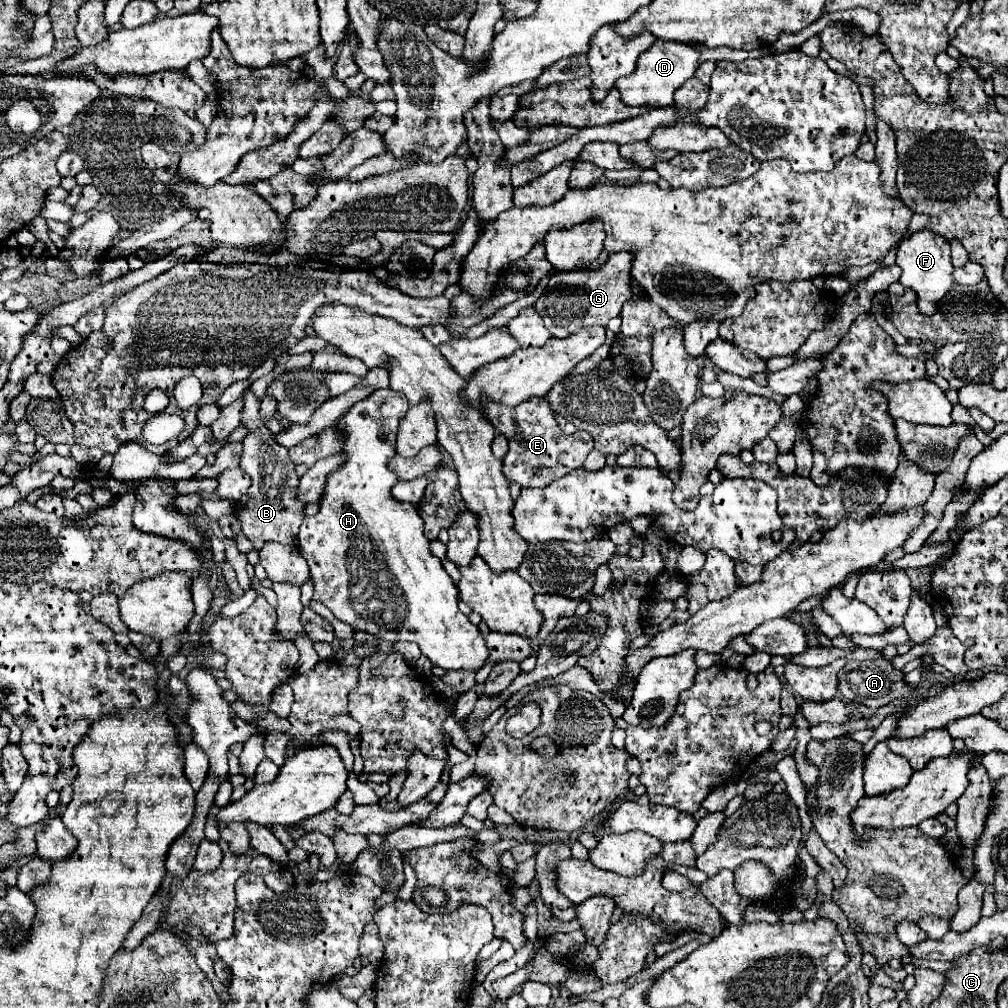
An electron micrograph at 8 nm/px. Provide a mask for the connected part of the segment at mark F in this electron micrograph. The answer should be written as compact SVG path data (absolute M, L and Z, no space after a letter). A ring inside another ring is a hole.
M922 229L912 233L908 239L904 239L896 249L896 265L900 265L902 275L900 283L904 287L910 287L918 295L918 307L924 315L932 315L934 305L952 289L952 261L950 261L950 243L948 239L932 233L930 229Z

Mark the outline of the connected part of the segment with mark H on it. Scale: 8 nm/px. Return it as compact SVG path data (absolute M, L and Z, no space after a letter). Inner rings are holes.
M376 389L364 401L352 405L338 421L336 429L344 437L344 463L326 479L324 495L320 497L318 513L306 517L300 525L298 545L308 561L314 579L314 599L322 601L340 621L352 625L354 631L368 631L378 639L396 643L412 641L422 653L442 669L480 669L488 657L486 643L478 627L458 609L458 589L450 575L442 569L438 557L430 551L430 541L424 535L424 521L418 507L392 499L392 487L398 483L390 461L396 455L396 431L400 419L408 411L406 395L400 391Z

